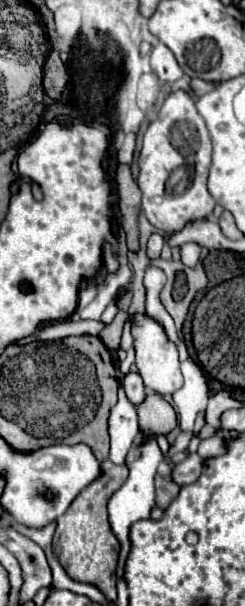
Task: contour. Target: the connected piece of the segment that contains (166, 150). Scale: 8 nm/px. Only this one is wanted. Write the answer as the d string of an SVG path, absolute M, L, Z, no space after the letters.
M185 91L171 93L159 111L159 117L149 125L139 157L141 173L137 183L143 193L143 211L151 225L165 233L177 233L187 223L213 215L215 201L207 191L211 156L209 132L203 117L195 109L193 97Z

